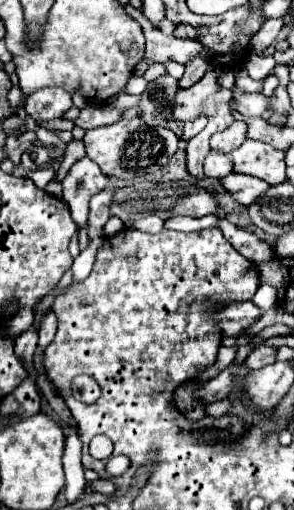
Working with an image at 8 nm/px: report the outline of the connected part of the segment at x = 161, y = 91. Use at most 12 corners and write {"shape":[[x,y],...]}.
{"shape":[[170,75],[150,81],[136,105],[148,125],[182,135],[172,117],[178,81]]}

